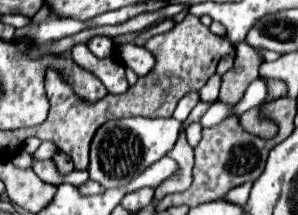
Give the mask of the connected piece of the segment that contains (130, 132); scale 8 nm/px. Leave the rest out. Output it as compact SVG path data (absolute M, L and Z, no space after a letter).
M122 118L98 128L90 146L90 178L104 188L118 188L134 180L148 166L166 156L178 140L178 120L174 118Z

